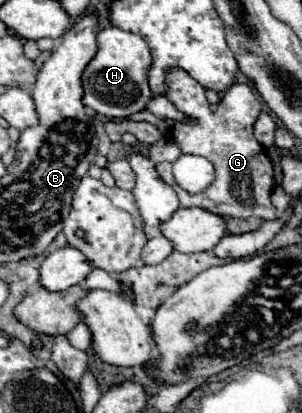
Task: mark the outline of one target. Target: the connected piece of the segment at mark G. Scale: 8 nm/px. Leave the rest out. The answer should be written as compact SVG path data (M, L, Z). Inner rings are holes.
M170 68L166 72L164 96L180 112L196 120L196 124L174 122L174 126L170 128L170 138L180 146L182 154L204 156L214 164L214 170L216 170L216 178L206 190L198 194L188 194L176 184L172 176L172 164L160 162L156 166L156 172L164 182L168 182L176 190L180 198L180 206L198 206L214 214L226 216L230 234L244 234L244 232L256 230L264 220L276 218L278 212L270 204L270 194L274 190L274 164L270 156L266 154L264 146L254 138L254 122L260 116L262 104L254 96L252 88L248 84L232 84L222 94L218 110L212 110L206 100L204 88L186 70Z

